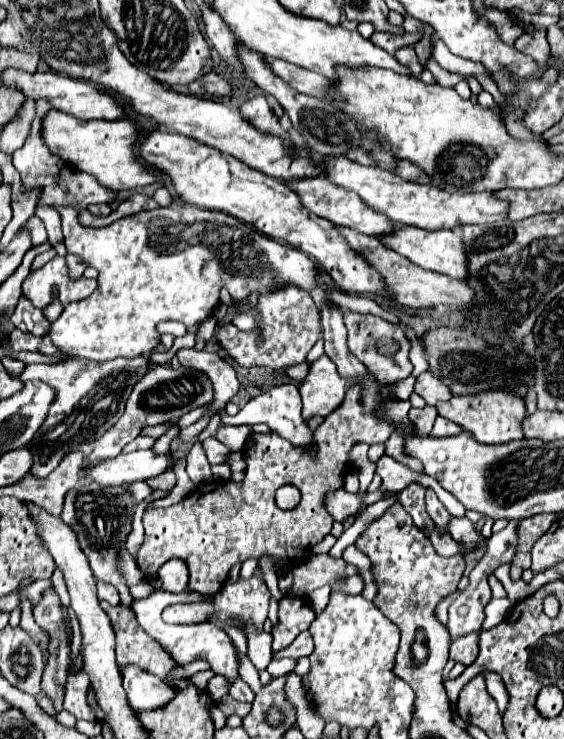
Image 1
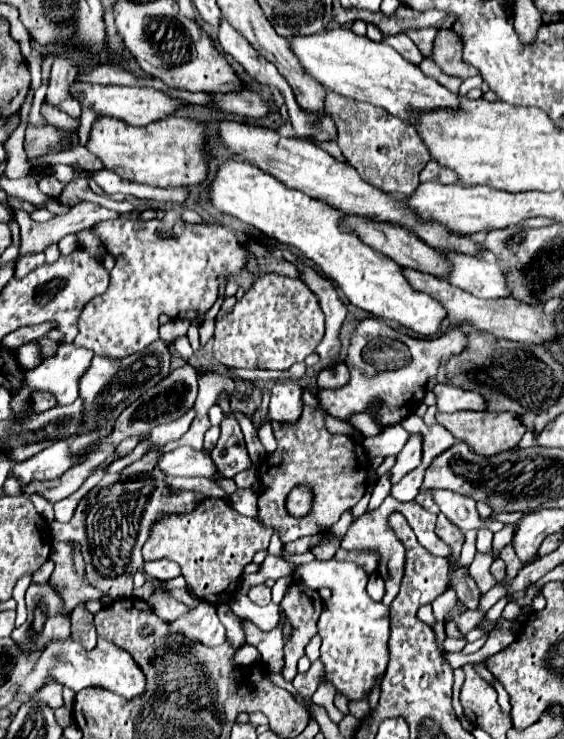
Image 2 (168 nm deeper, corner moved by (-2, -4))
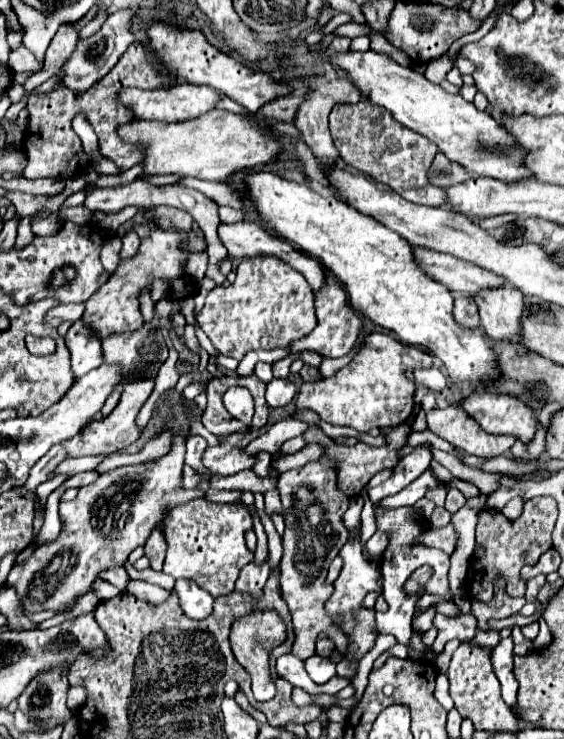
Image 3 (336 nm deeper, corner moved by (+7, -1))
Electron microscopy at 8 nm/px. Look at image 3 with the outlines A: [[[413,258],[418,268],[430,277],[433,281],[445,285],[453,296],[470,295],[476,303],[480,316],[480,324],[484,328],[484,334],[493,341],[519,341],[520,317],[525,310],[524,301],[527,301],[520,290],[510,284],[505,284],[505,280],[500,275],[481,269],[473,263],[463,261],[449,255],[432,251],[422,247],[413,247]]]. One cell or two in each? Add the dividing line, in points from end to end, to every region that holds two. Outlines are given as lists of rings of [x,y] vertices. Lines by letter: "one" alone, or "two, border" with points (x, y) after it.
A: two, border (504, 284), (481, 288), (470, 295)

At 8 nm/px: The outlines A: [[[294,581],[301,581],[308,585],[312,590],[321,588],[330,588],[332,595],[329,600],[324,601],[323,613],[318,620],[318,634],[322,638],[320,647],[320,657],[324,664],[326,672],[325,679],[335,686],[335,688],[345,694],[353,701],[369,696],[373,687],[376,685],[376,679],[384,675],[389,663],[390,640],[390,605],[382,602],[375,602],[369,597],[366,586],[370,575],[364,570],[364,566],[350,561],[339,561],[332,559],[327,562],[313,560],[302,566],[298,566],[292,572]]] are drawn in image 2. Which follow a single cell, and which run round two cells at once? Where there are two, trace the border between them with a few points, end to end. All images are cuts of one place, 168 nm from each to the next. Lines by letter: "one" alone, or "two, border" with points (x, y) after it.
A: one

